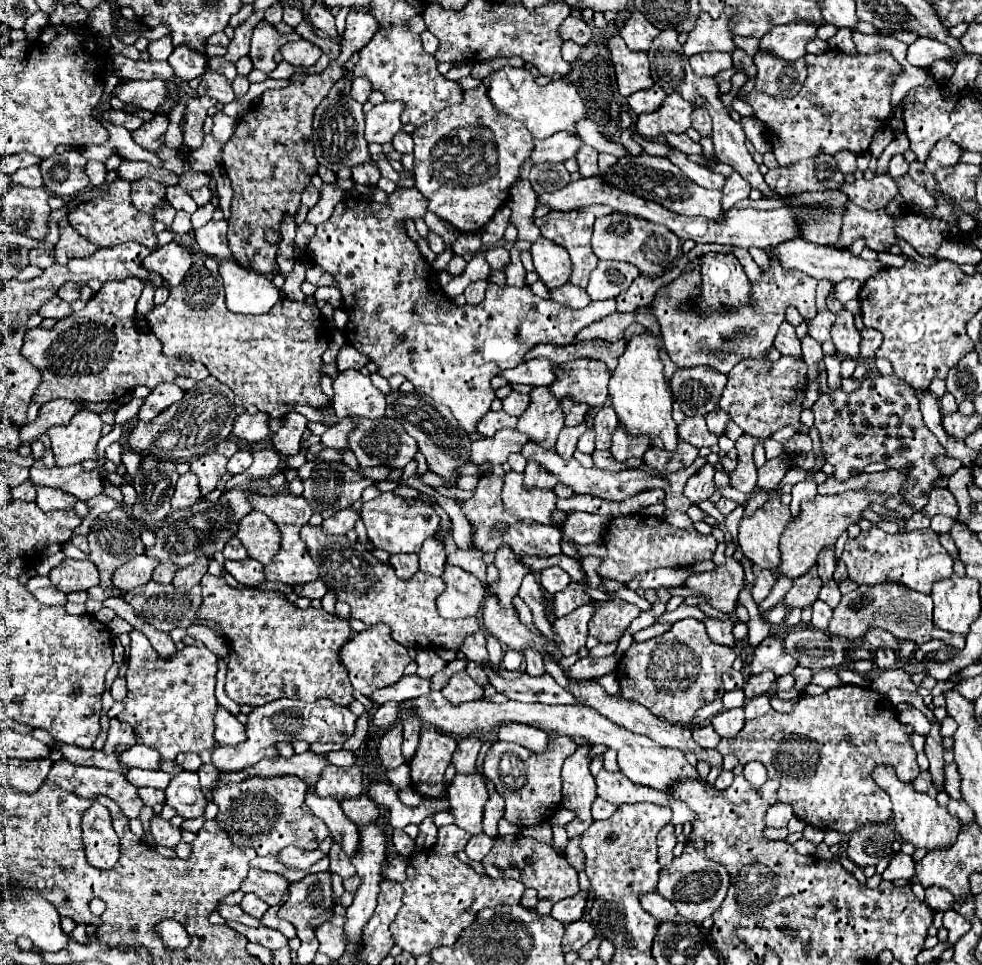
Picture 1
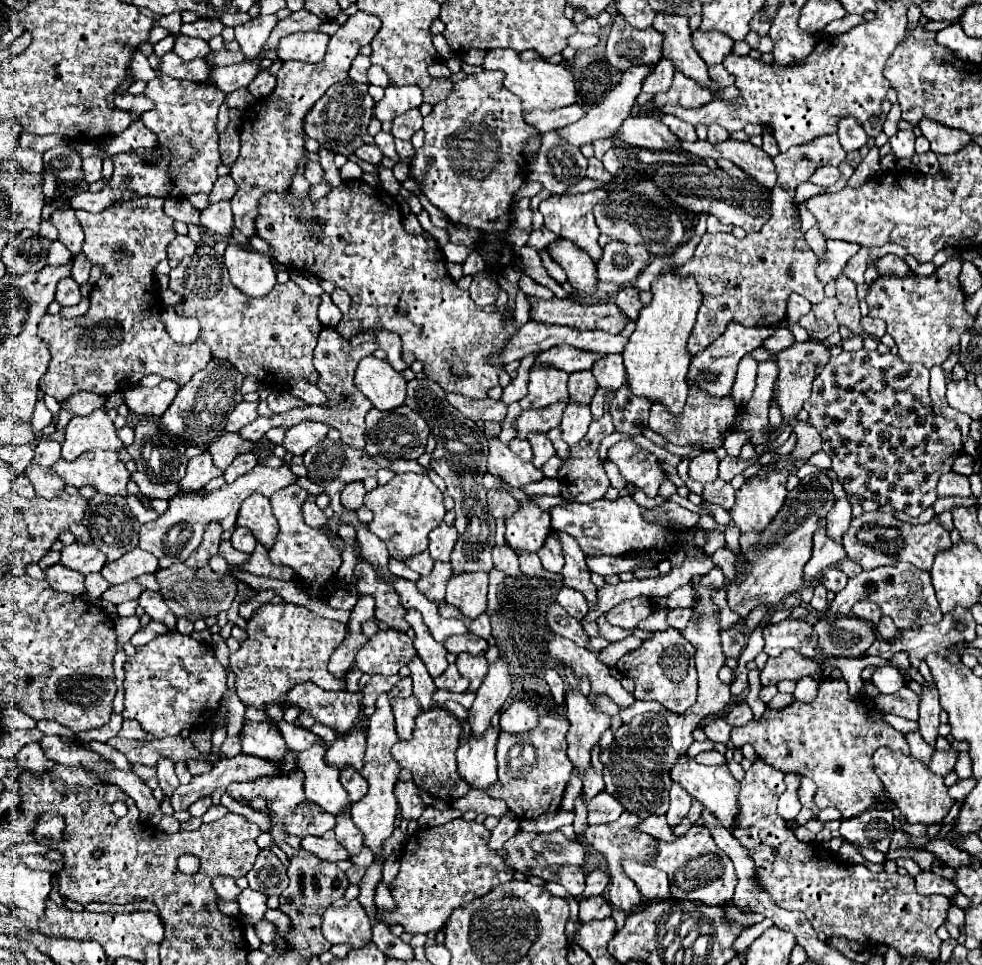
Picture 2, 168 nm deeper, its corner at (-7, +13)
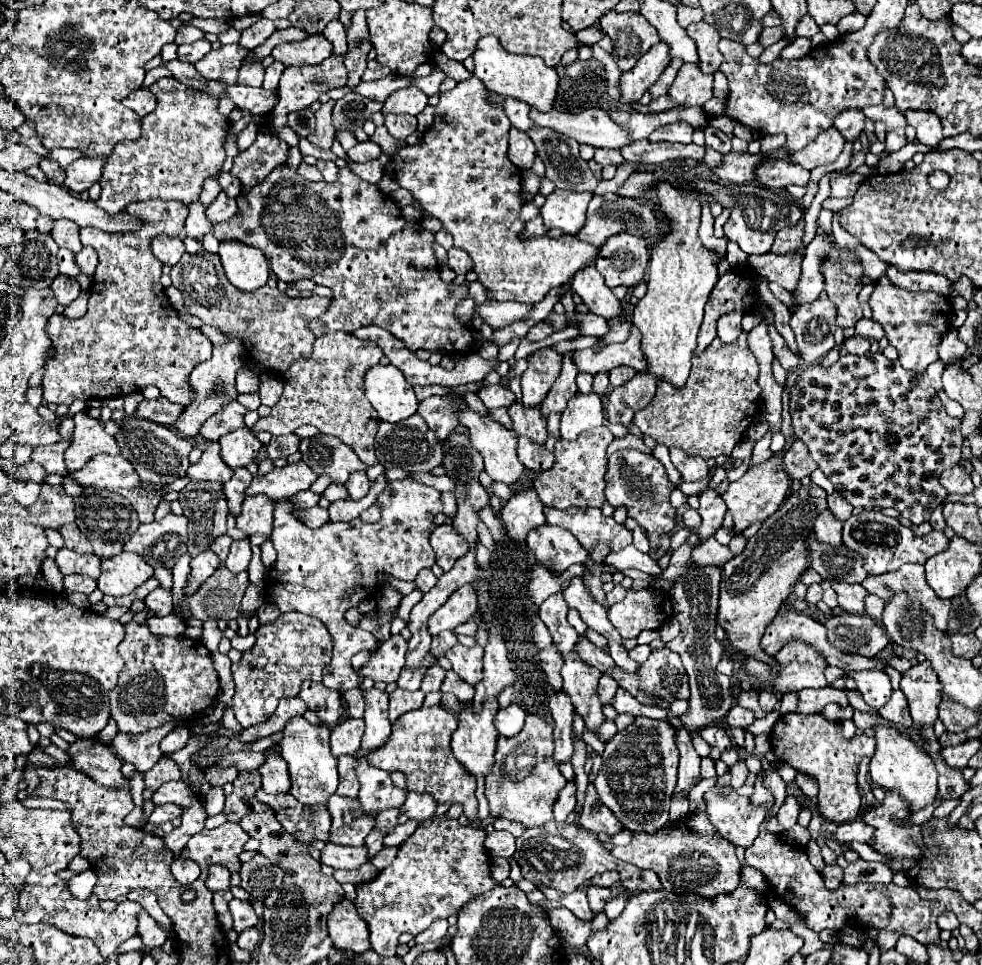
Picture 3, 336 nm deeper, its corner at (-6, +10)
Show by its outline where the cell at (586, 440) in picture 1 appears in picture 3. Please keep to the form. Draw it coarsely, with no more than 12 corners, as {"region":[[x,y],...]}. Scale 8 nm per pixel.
{"region":[[597,373],[593,391],[599,397],[609,389],[607,373]]}

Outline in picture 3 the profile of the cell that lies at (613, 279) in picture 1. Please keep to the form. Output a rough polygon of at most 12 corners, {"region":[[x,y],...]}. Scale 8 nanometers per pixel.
{"region":[[625,233],[599,249],[597,271],[609,287],[635,287],[647,241]]}

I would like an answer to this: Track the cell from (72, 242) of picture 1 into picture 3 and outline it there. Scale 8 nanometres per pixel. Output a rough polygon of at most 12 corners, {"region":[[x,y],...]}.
{"region":[[67,219],[53,223],[51,237],[59,247],[79,253],[79,227]]}

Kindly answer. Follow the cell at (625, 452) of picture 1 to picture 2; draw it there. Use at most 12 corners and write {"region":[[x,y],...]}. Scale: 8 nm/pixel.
{"region":[[628,384],[616,390],[608,412],[618,432],[642,434],[648,398],[636,398]]}

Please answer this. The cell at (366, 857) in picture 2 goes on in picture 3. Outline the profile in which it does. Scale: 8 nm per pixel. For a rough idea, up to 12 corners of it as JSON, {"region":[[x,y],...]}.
{"region":[[379,829],[367,835],[365,849],[373,859],[379,849],[383,849],[383,837]]}

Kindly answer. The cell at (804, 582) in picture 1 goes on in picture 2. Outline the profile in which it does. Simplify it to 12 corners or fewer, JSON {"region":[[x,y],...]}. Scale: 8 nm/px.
{"region":[[826,528],[814,534],[814,552],[804,568],[814,578],[846,558],[842,544],[832,542]]}

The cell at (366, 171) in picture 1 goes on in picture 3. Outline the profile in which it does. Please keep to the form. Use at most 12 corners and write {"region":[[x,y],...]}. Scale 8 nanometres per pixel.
{"region":[[373,141],[357,143],[347,155],[355,163],[379,159],[381,149]]}

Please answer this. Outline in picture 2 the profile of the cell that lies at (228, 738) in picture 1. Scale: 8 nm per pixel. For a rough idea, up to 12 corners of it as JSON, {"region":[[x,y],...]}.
{"region":[[246,720],[242,754],[276,764],[288,746],[276,726]]}

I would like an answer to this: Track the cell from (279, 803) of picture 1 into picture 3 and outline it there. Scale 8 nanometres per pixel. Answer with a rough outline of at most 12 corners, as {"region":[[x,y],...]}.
{"region":[[291,793],[255,799],[269,805],[279,823],[301,843],[329,837],[325,805],[301,805]]}

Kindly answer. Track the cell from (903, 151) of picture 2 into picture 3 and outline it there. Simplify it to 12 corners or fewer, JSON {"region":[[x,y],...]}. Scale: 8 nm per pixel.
{"region":[[905,129],[887,131],[887,151],[907,145]]}

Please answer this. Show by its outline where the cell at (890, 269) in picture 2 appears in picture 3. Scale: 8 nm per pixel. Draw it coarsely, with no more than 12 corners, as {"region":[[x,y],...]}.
{"region":[[889,265],[893,285],[953,297],[949,279],[927,271],[901,273]]}

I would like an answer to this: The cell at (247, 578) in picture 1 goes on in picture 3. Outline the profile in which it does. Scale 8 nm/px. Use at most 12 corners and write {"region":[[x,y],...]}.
{"region":[[225,533],[223,537],[211,545],[221,561],[227,559],[231,537]]}

